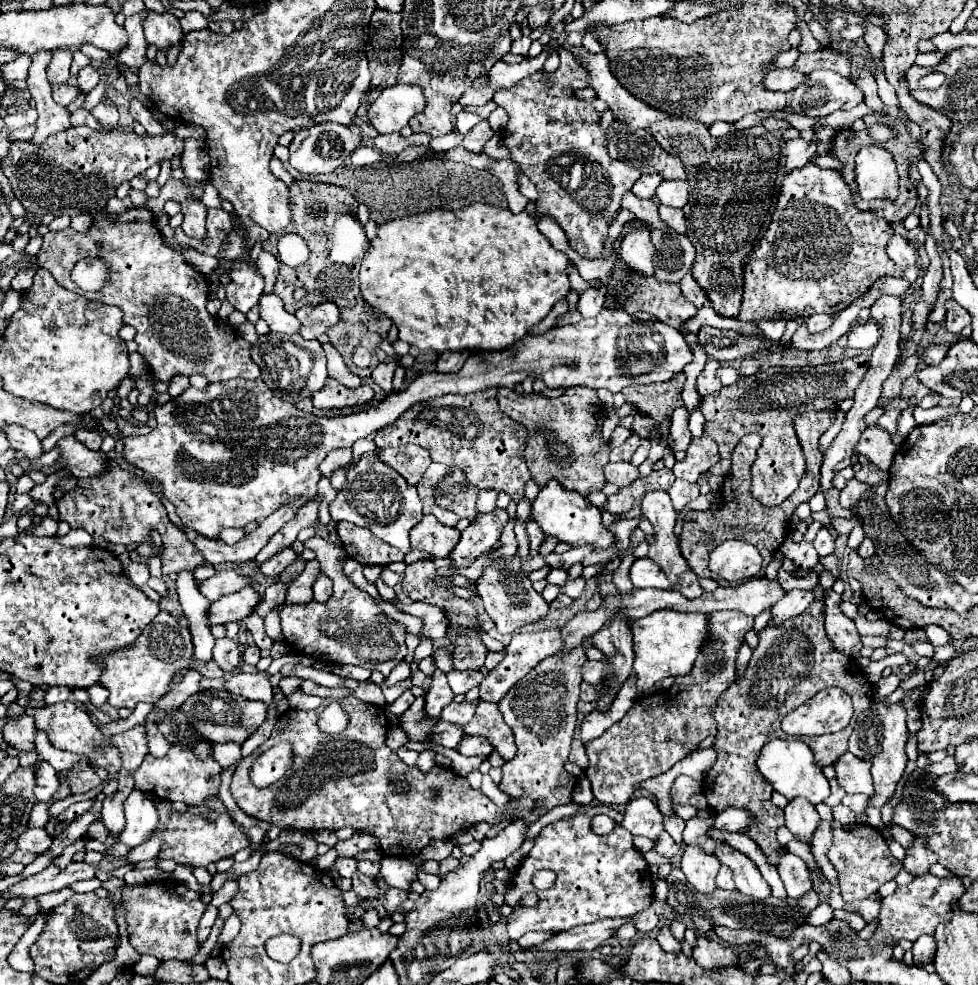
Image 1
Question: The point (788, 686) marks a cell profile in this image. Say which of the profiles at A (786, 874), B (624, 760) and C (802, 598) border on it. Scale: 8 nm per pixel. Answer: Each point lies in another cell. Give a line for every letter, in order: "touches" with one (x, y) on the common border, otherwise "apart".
A: touches (777, 854)
B: touches (716, 702)
C: touches (792, 616)

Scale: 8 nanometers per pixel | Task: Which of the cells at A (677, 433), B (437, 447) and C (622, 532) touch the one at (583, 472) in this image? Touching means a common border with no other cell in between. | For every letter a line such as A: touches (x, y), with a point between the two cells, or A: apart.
A: apart
B: touches (523, 426)
C: apart

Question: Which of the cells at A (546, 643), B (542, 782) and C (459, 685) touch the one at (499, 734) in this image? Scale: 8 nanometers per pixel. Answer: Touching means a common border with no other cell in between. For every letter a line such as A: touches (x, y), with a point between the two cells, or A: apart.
A: touches (489, 701)
B: touches (510, 729)
C: apart

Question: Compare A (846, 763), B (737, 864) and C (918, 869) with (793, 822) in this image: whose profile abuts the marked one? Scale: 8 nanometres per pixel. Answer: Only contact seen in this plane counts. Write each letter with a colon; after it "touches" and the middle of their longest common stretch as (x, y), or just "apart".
A: apart
B: apart
C: apart

